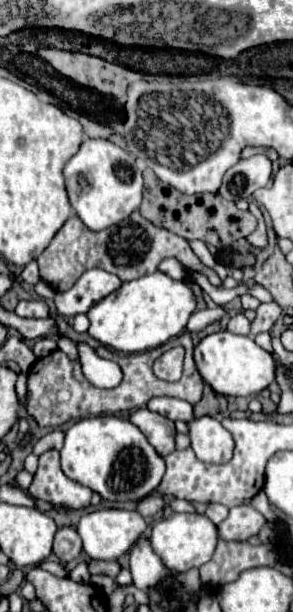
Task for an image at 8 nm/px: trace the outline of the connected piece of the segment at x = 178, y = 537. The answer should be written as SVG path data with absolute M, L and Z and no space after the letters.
M172 514L170 518L162 518L160 522L154 524L150 536L152 550L174 572L188 572L190 568L206 564L214 554L216 542L218 542L216 526L204 514Z

